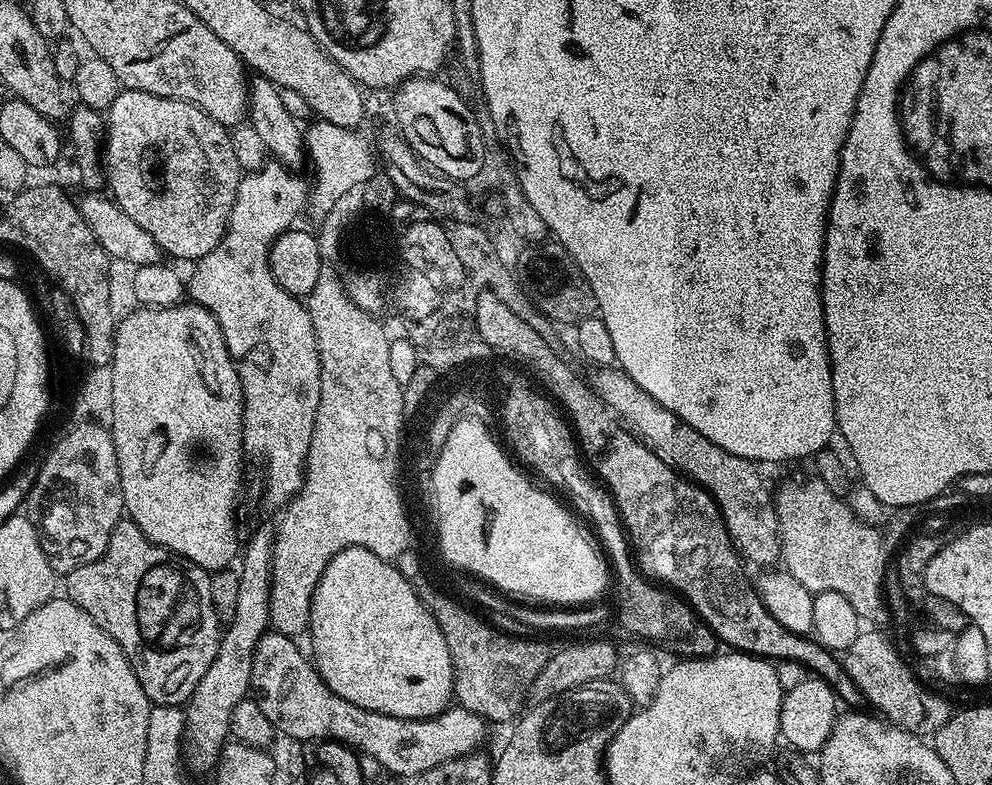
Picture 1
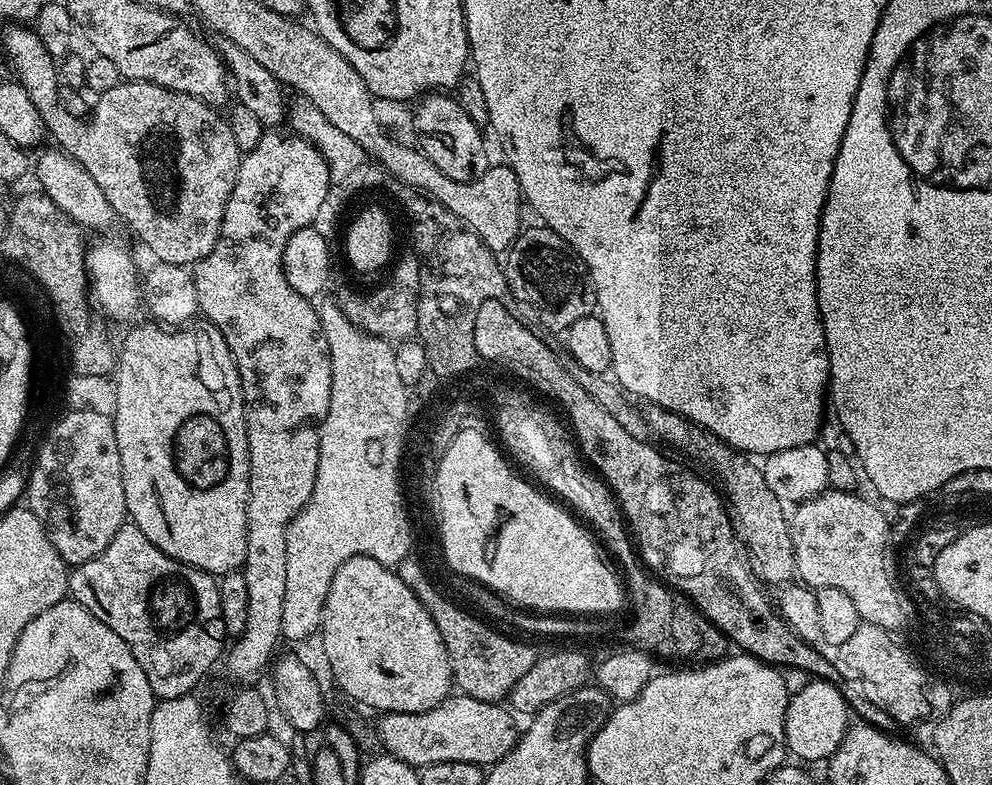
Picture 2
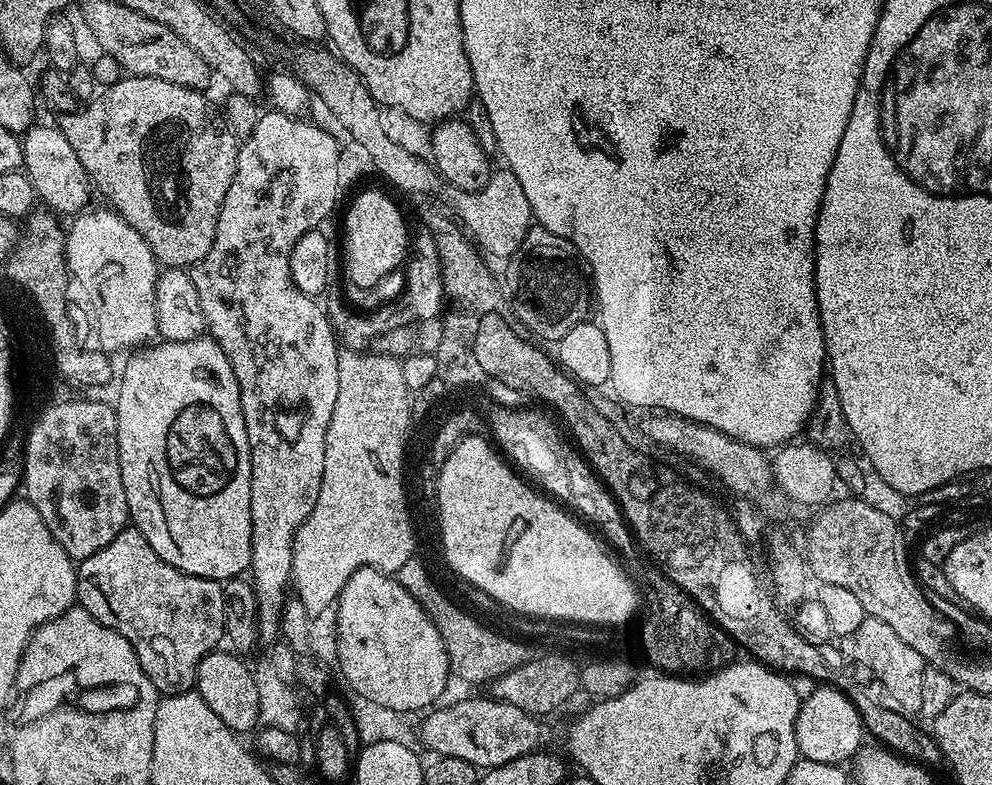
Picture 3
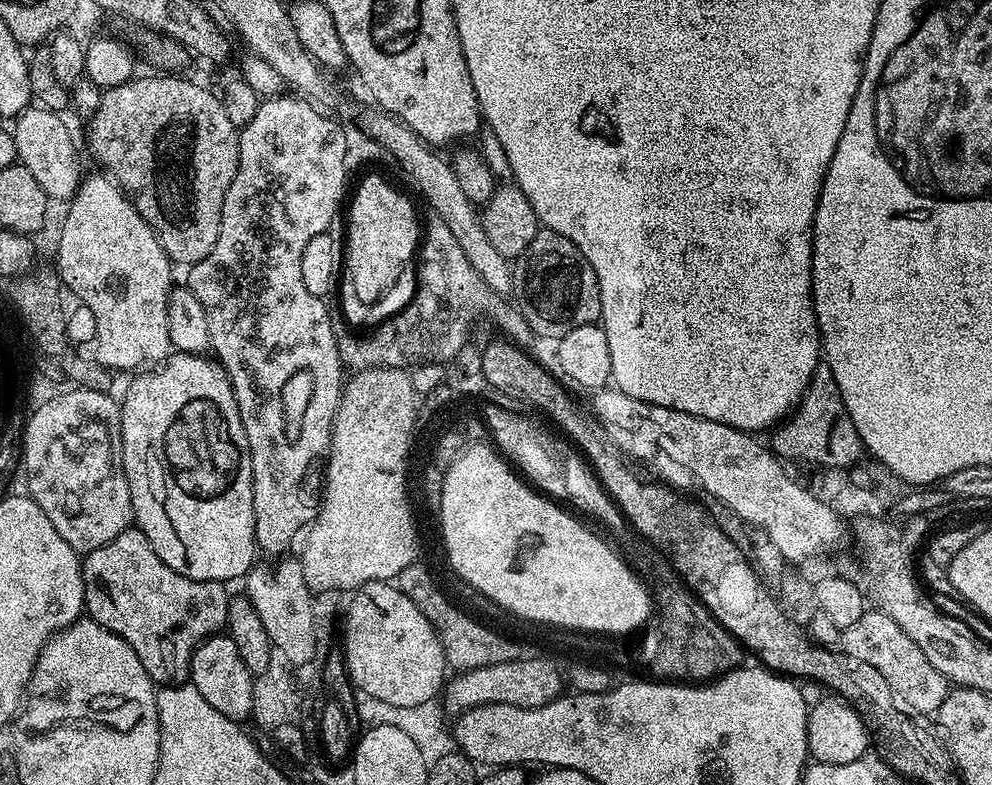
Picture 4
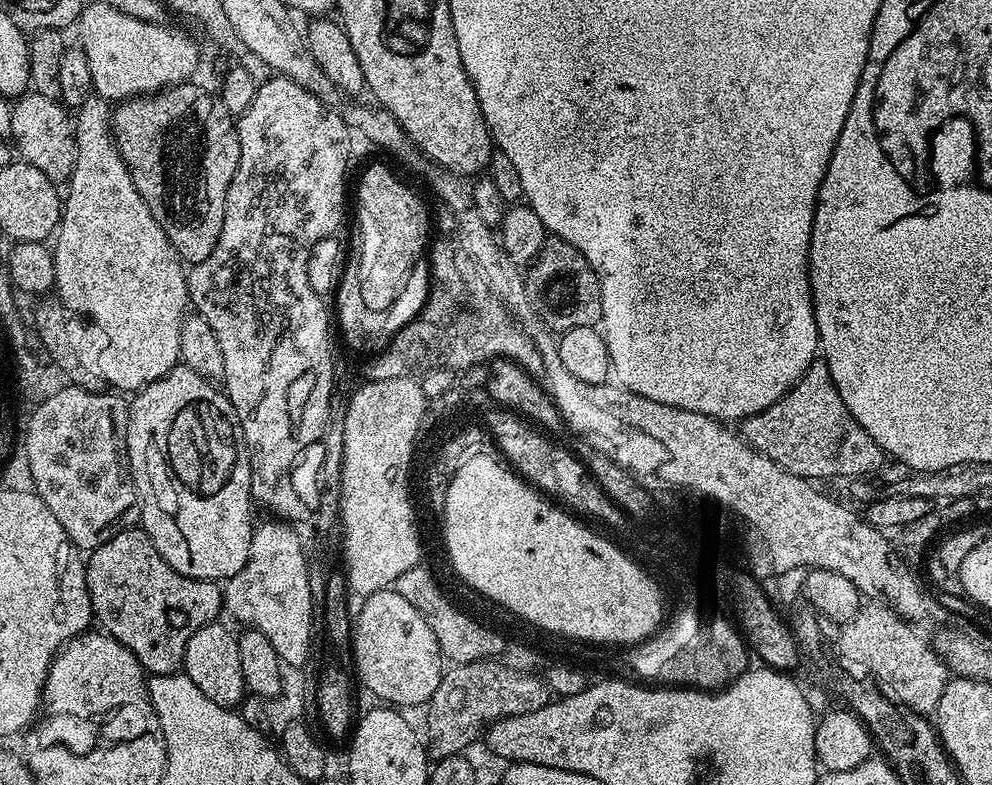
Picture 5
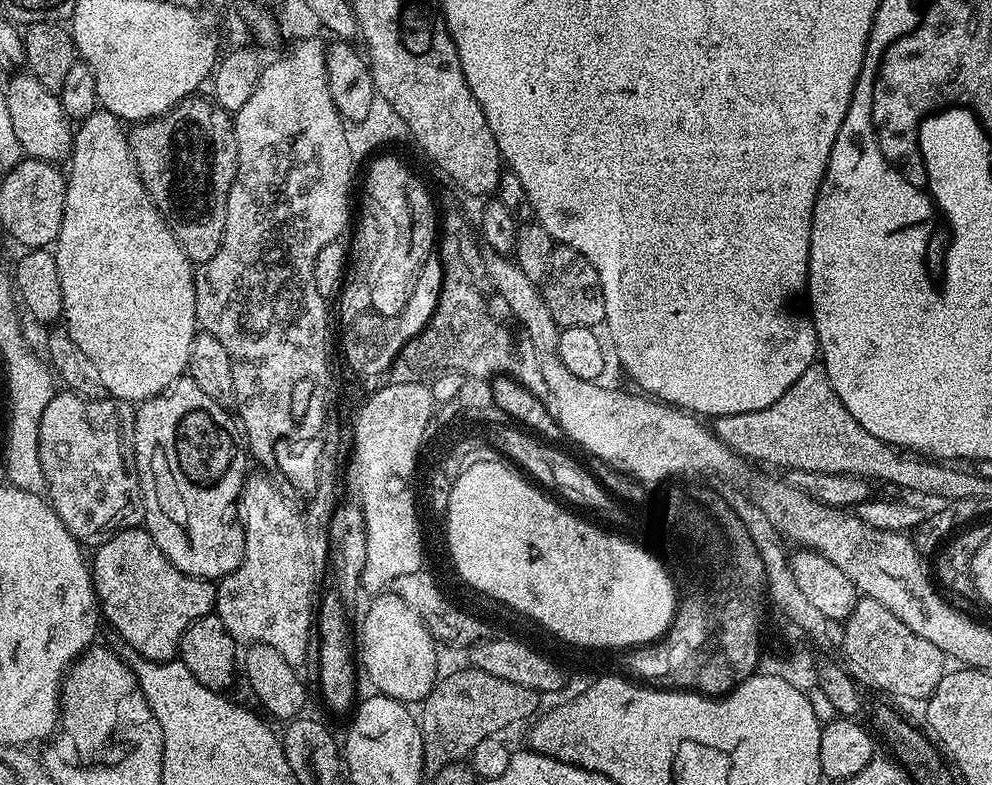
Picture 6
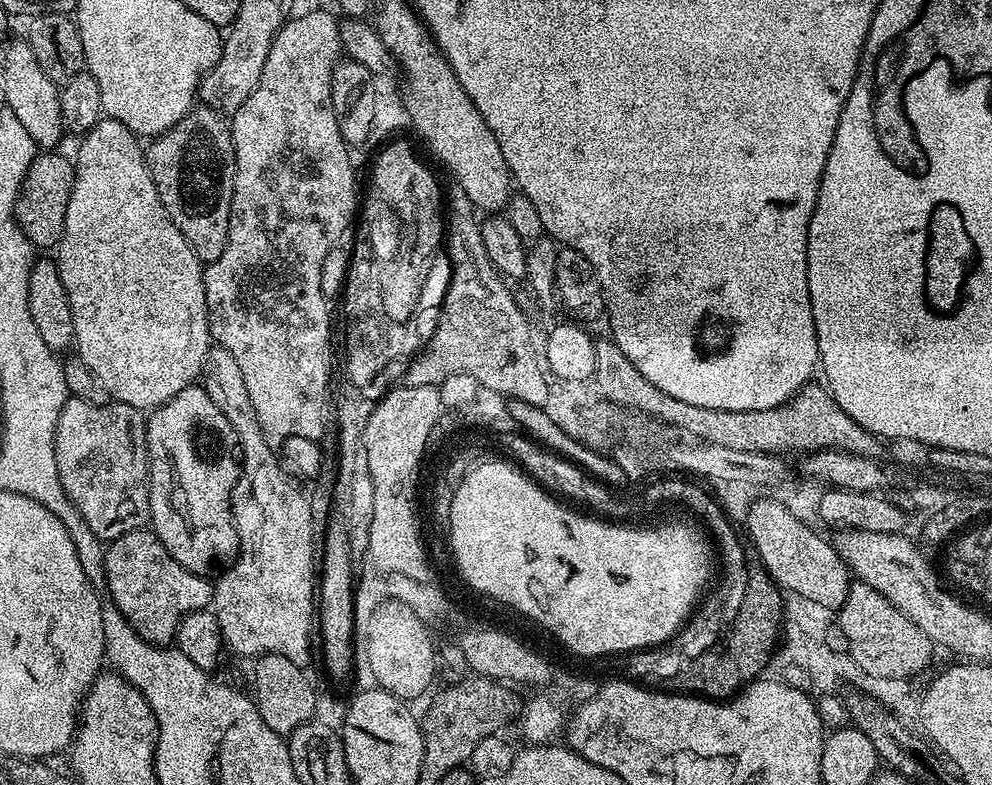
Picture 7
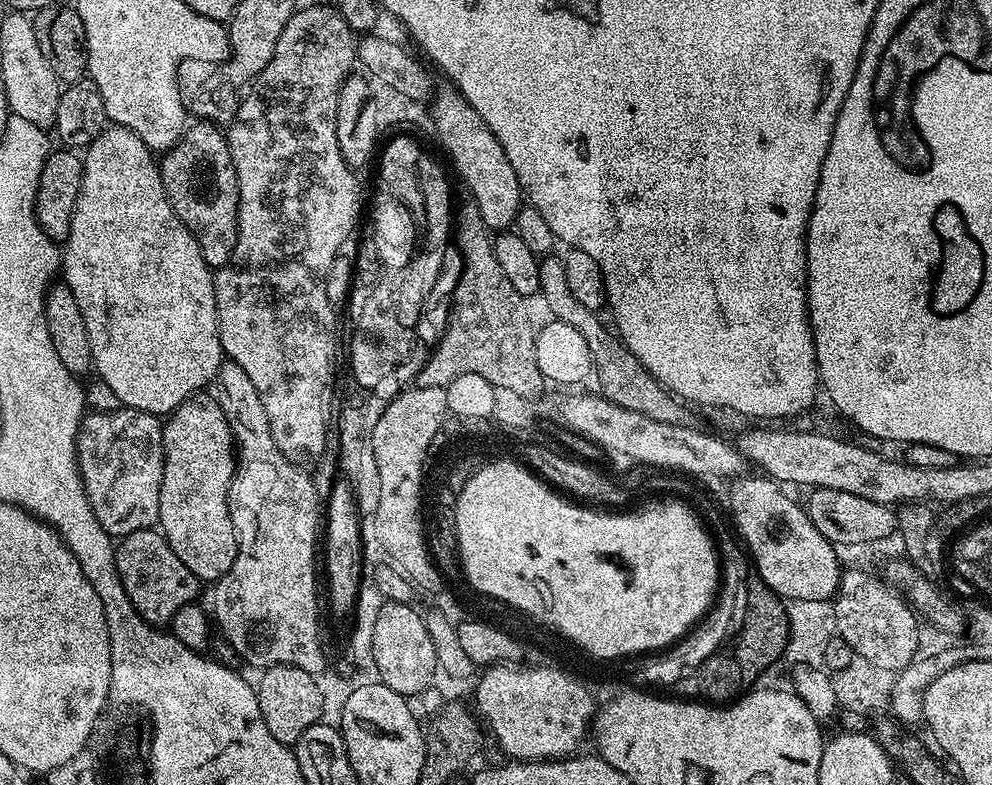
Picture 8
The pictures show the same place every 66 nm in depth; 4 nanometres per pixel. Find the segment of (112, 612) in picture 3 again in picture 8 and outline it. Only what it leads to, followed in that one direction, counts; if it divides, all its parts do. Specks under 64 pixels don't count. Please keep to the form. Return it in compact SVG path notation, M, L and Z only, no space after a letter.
M156 528L134 530L119 537L116 544L116 569L126 590L126 598L148 624L171 625L174 614L193 603L202 588L202 581L170 550L166 538Z

